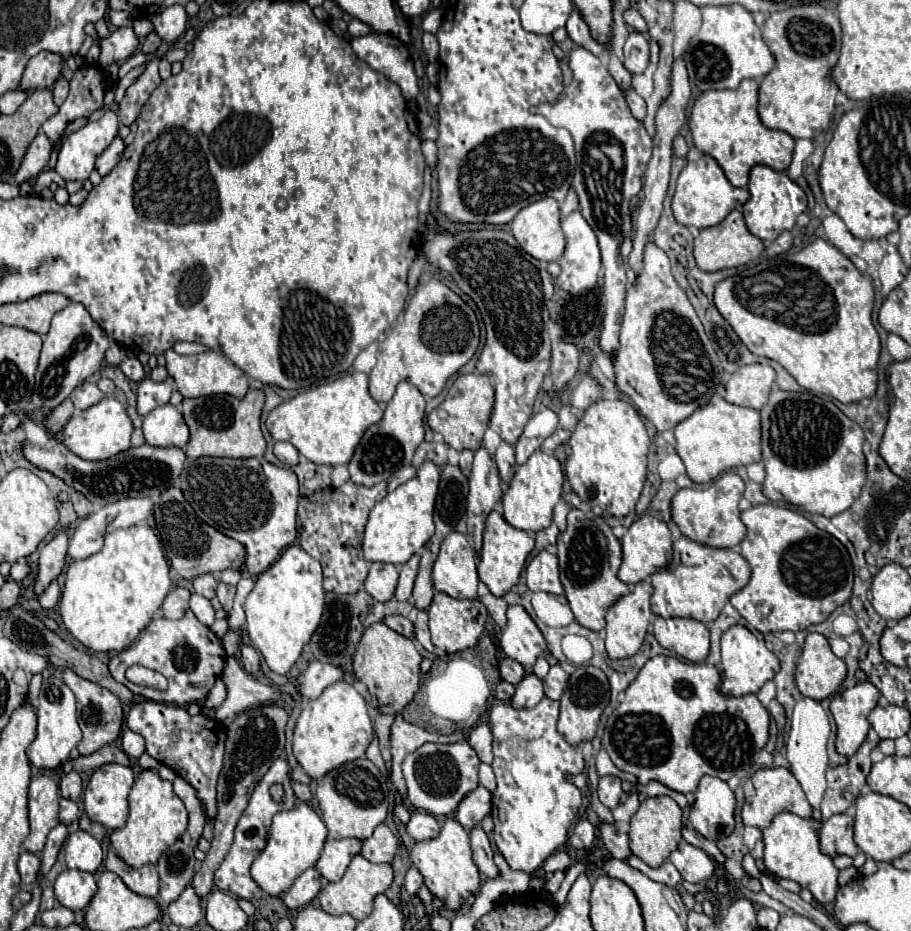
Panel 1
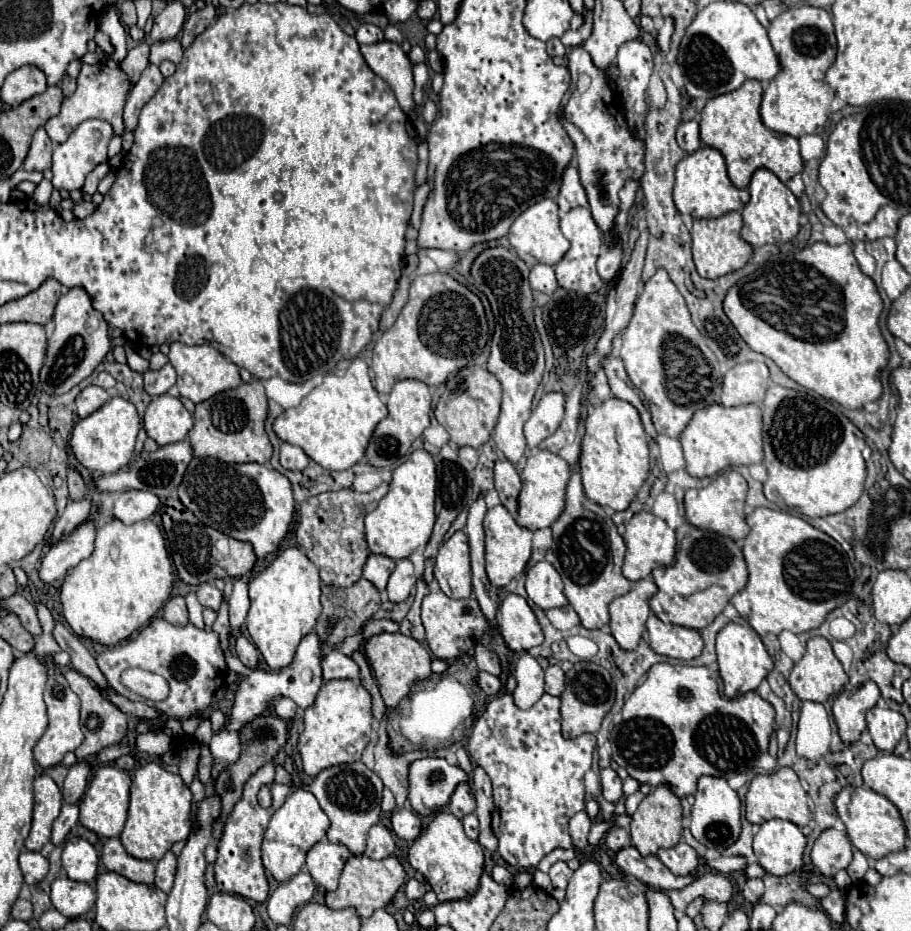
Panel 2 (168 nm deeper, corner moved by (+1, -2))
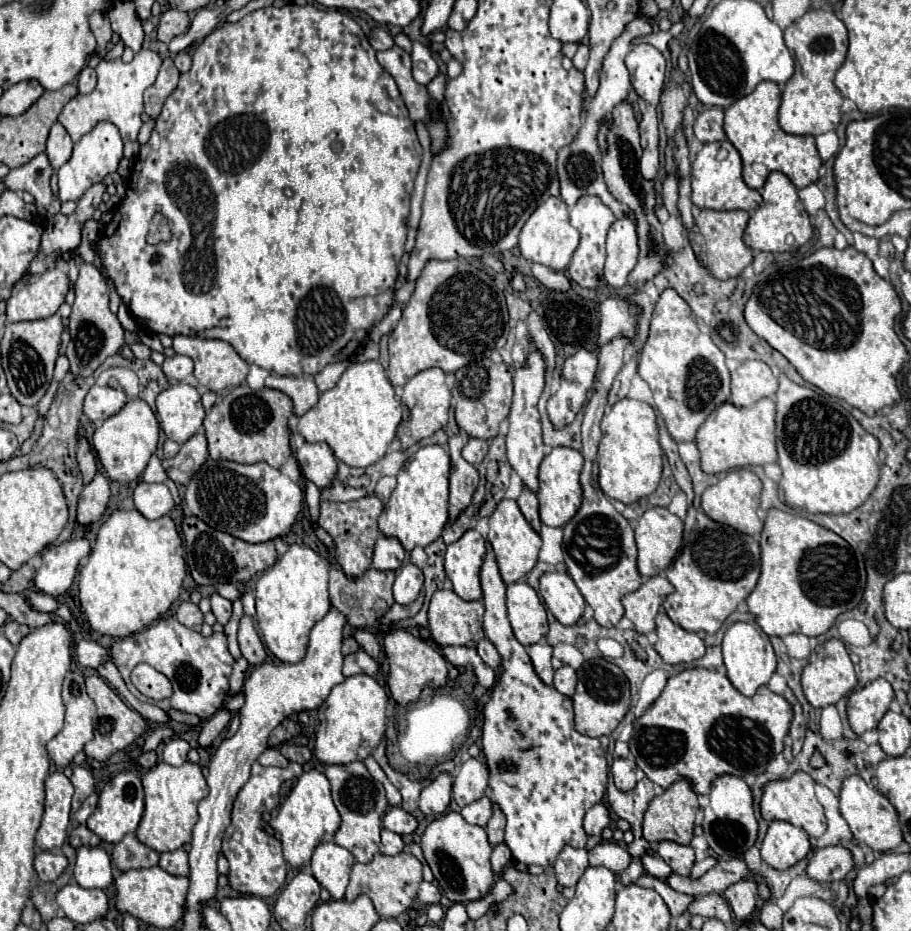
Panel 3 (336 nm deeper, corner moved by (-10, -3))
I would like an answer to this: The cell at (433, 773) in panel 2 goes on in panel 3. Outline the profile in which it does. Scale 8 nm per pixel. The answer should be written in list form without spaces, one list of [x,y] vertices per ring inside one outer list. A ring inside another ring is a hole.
[[[442,773],[438,775],[438,779],[426,787],[420,795],[420,811],[428,817],[438,817],[442,815],[446,809],[448,809],[448,803],[450,803],[450,791],[452,791],[452,775],[448,773]]]

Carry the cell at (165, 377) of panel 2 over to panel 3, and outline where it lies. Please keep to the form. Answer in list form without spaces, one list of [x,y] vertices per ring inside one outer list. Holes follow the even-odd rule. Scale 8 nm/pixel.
[[[174,355],[174,357],[168,357],[162,365],[164,373],[168,375],[168,379],[176,379],[176,381],[182,381],[186,377],[190,377],[190,373],[194,371],[194,363],[190,357],[186,355]]]

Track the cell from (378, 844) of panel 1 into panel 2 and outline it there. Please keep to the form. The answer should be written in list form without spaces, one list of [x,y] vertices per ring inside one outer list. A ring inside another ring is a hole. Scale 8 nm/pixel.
[[[375,824],[369,830],[365,856],[369,856],[371,860],[383,860],[383,858],[391,856],[393,850],[395,850],[395,842],[393,842],[393,836],[391,836],[391,830],[385,828],[383,824]]]

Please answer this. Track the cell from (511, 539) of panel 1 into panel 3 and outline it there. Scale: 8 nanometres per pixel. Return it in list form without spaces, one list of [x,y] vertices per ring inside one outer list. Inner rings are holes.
[[[502,499],[496,505],[494,513],[490,515],[488,541],[494,549],[496,563],[500,567],[500,575],[502,575],[504,583],[516,583],[524,575],[528,575],[532,571],[532,567],[536,565],[536,561],[538,561],[538,551],[540,551],[540,545],[542,545],[540,535],[530,527],[530,523],[524,519],[518,503],[512,501],[512,499]]]

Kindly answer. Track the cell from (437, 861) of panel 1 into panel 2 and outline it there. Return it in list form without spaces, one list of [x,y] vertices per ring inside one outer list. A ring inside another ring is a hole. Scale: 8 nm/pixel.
[[[439,812],[409,848],[409,864],[413,866],[413,870],[425,876],[439,902],[463,900],[475,894],[475,890],[479,888],[479,878],[483,874],[483,862],[485,854],[481,844],[469,840],[463,832],[461,820],[457,820],[449,812]]]

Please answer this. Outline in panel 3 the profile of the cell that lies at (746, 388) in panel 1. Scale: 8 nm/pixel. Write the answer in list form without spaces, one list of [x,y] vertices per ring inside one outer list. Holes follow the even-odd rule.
[[[744,361],[732,373],[732,403],[736,407],[748,407],[762,397],[771,397],[776,405],[776,393],[778,379],[764,361]]]

